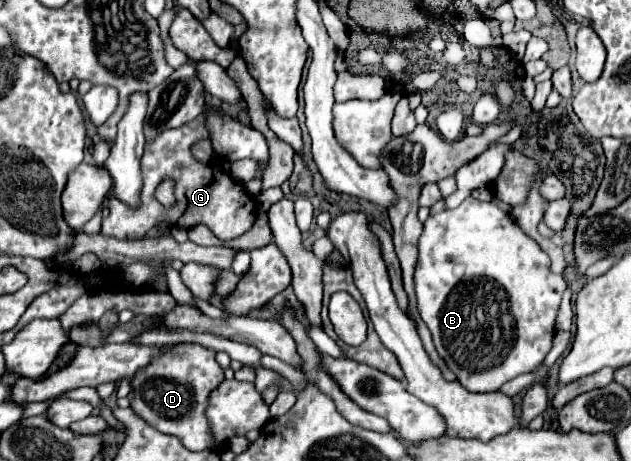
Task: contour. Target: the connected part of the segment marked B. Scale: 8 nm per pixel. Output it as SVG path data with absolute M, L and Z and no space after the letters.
M469 196L461 206L431 214L423 222L415 270L417 308L433 334L439 356L469 392L499 390L505 382L525 372L537 372L537 378L545 376L547 368L541 362L551 348L555 316L565 288L563 276L551 272L549 256L539 244L525 236L511 216L491 202L479 202Z

